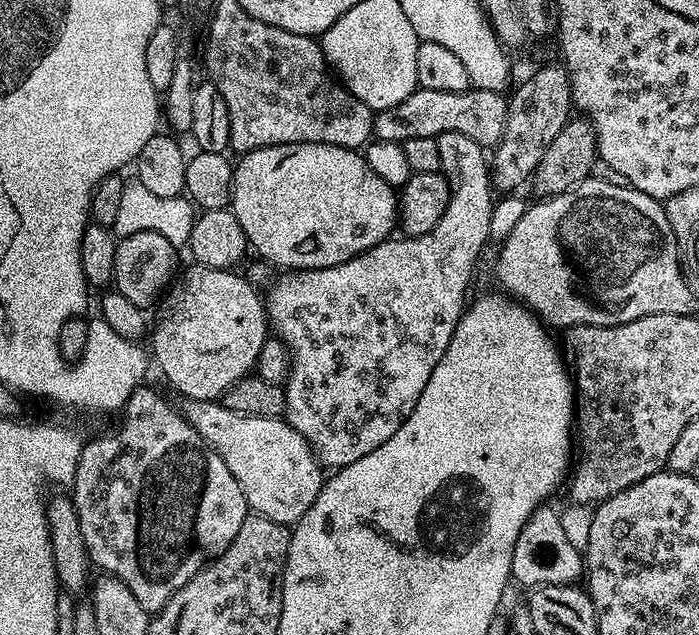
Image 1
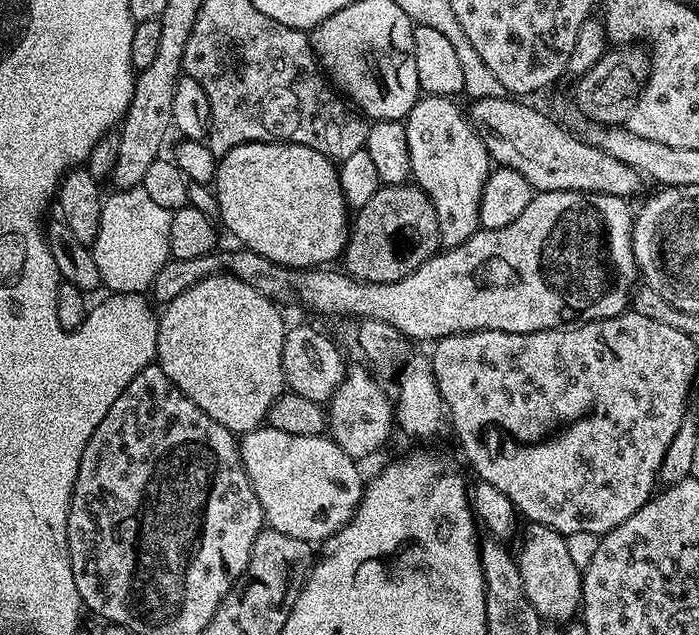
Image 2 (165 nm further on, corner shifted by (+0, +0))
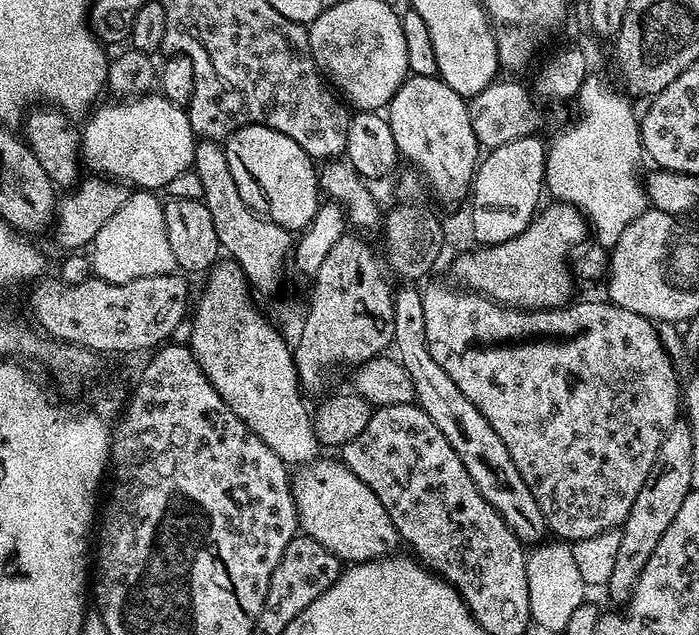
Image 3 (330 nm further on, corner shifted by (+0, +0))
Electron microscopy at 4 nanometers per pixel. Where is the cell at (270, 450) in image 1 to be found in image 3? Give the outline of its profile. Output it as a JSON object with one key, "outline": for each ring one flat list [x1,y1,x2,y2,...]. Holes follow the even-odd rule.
{"outline":[[317,458,310,464,305,464,299,469,300,472,291,477,290,483,292,485,292,497,296,503,296,518,298,521,298,528,303,535,314,538,314,542,318,542,322,546,326,546,326,550,330,550,336,555,337,560,341,562,359,562,362,560,379,560,381,558,387,557,395,544,399,545,401,543,400,535,396,532,396,527,394,522,390,522,390,514,386,514,386,506,382,506,382,502,378,502,378,498,374,494,374,490,370,490,366,486,366,482,362,482,362,478,358,478,358,474,351,472,347,466,344,465,339,459,336,460,323,460,323,458]]}

